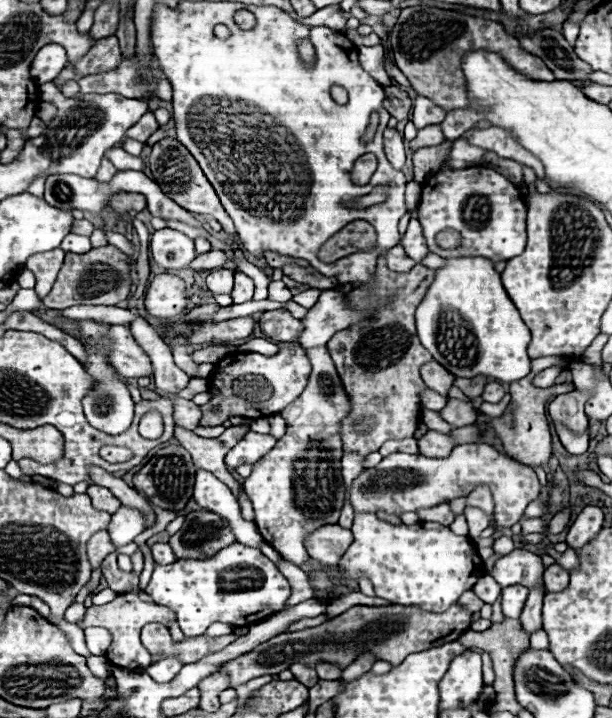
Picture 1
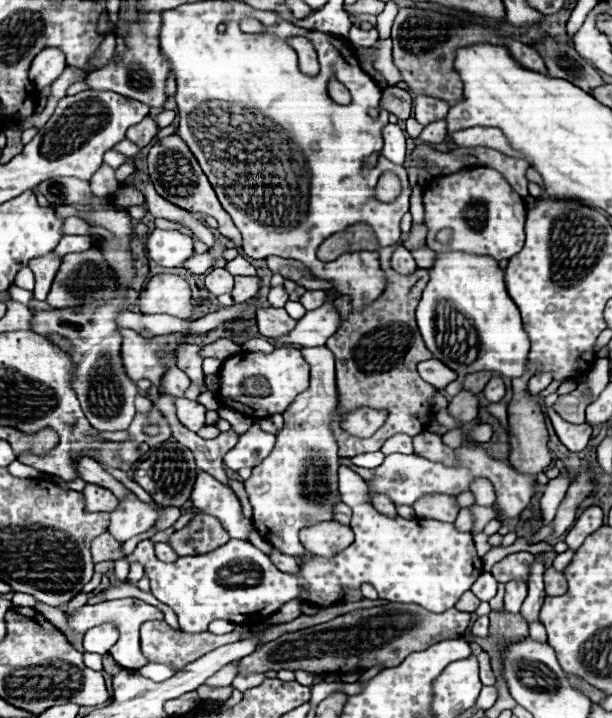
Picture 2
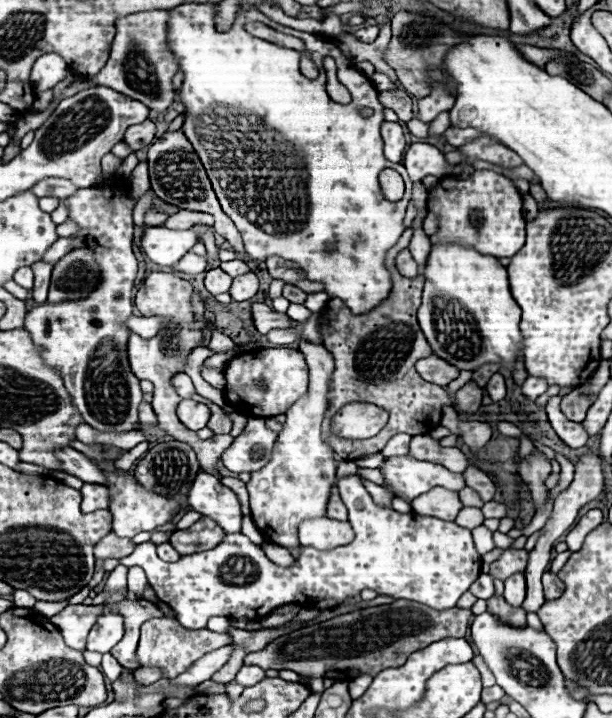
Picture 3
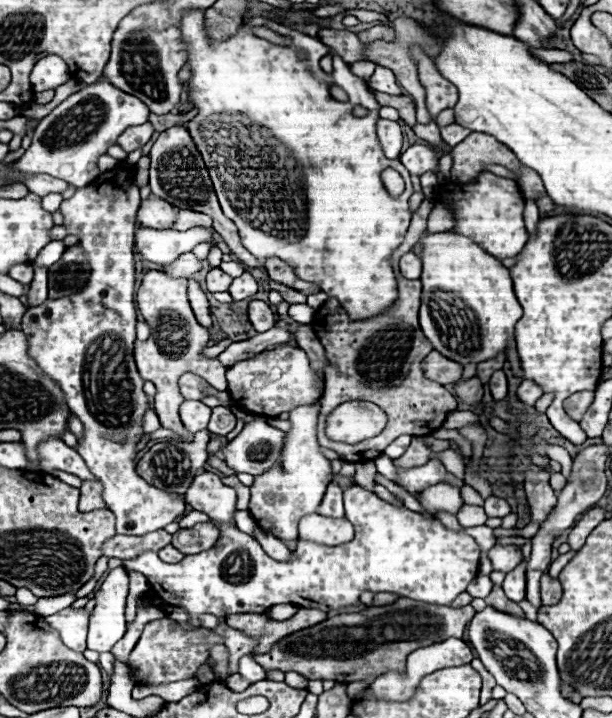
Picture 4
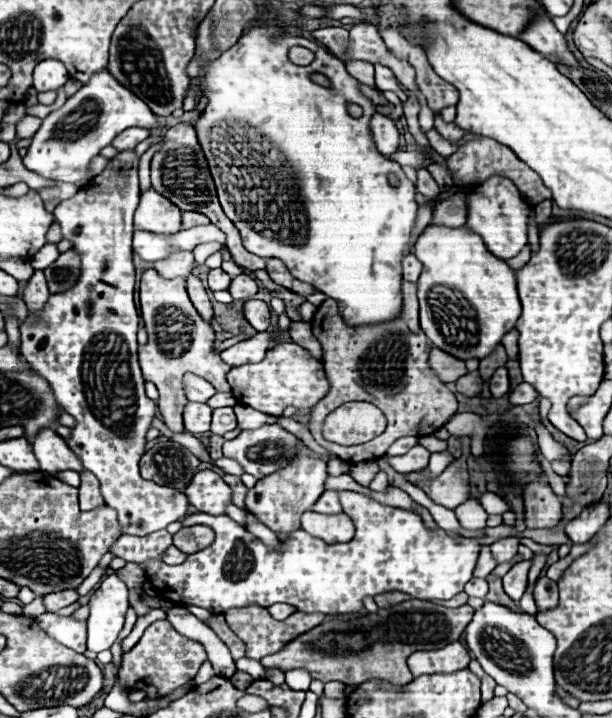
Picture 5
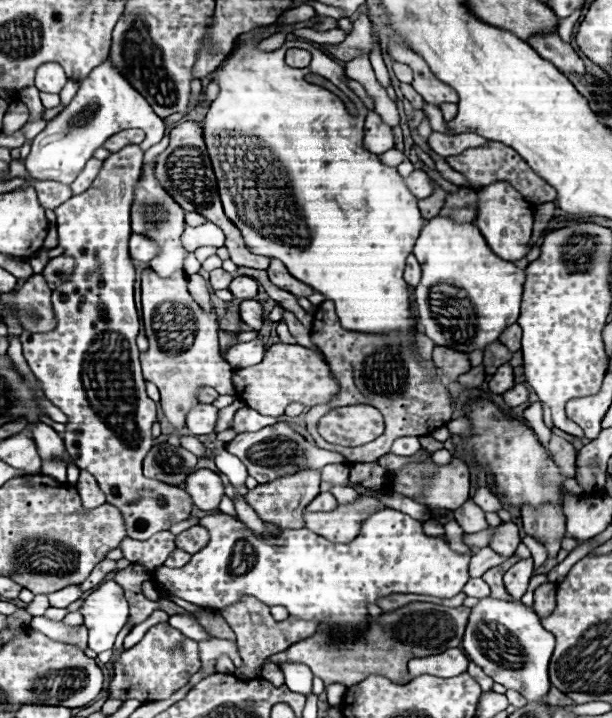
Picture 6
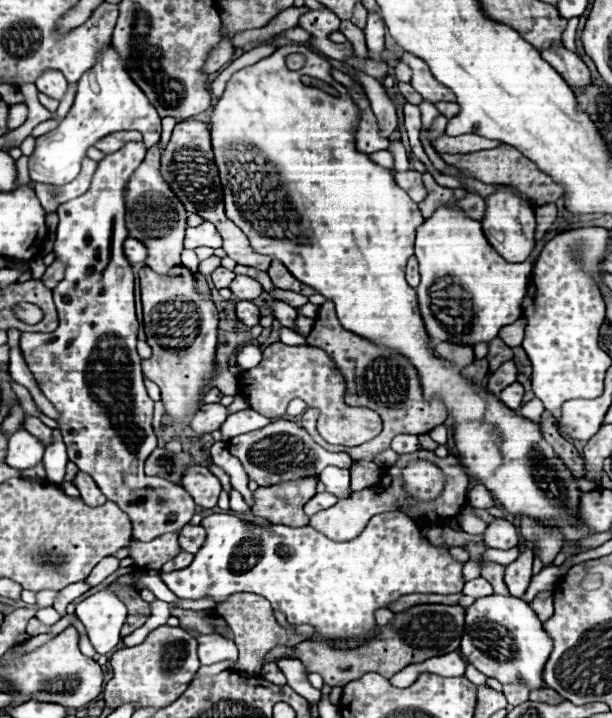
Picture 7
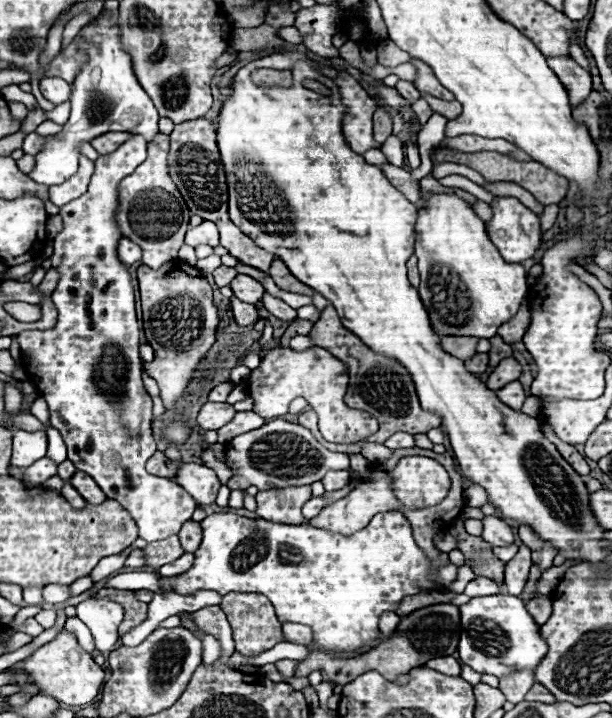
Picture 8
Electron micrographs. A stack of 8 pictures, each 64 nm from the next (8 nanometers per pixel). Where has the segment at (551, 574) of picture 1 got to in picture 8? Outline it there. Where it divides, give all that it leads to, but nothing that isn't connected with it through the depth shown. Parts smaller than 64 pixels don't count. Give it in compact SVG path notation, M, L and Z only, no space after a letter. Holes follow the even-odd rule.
M534 596L526 604L526 608L534 616L534 620L542 626L550 618L550 614L552 614L552 600L550 600L550 596Z

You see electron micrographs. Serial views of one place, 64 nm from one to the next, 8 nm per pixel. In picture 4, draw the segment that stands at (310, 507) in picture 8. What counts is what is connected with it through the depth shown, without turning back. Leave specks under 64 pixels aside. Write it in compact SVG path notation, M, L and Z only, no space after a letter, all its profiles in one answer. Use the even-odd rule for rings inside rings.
M332 482L326 490L326 496L318 508L318 514L322 516L330 516L330 518L342 518L344 516L344 508L342 508L342 490L336 482Z

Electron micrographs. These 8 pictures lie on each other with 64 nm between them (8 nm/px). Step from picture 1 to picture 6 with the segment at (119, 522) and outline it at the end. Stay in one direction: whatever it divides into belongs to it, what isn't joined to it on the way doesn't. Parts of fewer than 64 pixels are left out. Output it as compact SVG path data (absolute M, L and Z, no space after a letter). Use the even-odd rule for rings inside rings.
M134 144L134 146L126 146L122 148L120 152L114 152L112 156L108 156L104 160L104 166L100 170L100 174L96 176L96 180L92 182L92 186L78 194L78 196L72 196L70 200L66 200L64 204L60 204L54 212L56 212L56 226L58 226L58 242L60 246L64 248L64 254L70 254L74 256L76 260L76 268L74 268L74 274L72 274L72 280L70 282L64 282L58 290L52 292L52 310L54 310L54 318L56 318L56 328L50 330L50 332L28 332L24 330L22 336L20 336L20 342L22 342L22 350L24 350L24 358L30 366L30 370L34 372L34 376L42 382L42 388L44 388L44 394L46 398L50 398L50 402L54 406L58 406L66 416L68 416L68 424L66 424L66 432L62 434L64 438L64 444L66 444L66 450L68 454L74 458L76 466L80 470L86 470L90 472L98 484L100 484L100 490L106 494L106 502L116 506L122 514L122 520L124 520L124 526L126 526L126 534L130 538L136 538L136 540L146 540L150 538L152 534L156 532L162 532L162 530L170 530L172 524L176 522L182 522L182 520L188 520L190 518L190 512L192 512L192 498L178 486L170 486L170 484L164 484L164 482L158 482L158 480L152 480L152 478L146 478L142 476L142 458L144 454L152 448L152 434L150 434L150 428L156 420L156 402L150 400L146 396L146 388L144 388L144 378L142 378L142 370L140 370L140 360L138 360L138 348L136 348L136 336L138 336L138 326L140 326L140 320L138 320L138 314L136 314L136 306L134 306L134 264L132 264L132 258L130 258L130 252L128 252L128 240L130 240L130 208L134 204L134 186L140 178L140 168L142 168L142 150Z

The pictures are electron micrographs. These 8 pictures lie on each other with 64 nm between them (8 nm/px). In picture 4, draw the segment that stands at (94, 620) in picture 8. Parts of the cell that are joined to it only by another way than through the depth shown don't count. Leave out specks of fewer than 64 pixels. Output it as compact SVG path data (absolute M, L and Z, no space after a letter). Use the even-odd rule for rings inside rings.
M118 566L108 572L104 578L100 590L96 592L96 608L90 616L90 628L88 628L88 648L96 652L110 652L112 646L124 636L126 632L126 620L124 620L124 608L126 608L126 596L128 596L128 572L124 566Z

